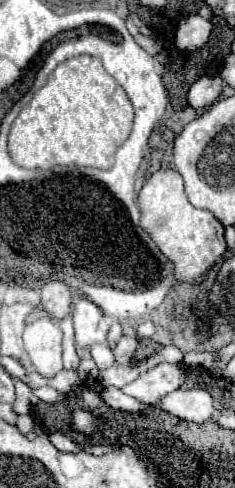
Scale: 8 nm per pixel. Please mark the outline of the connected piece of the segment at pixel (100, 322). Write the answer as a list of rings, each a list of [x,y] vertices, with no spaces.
[[[82,297],[74,309],[74,331],[76,341],[84,347],[92,343],[104,343],[108,335],[108,323],[104,313],[98,309],[96,303]]]

